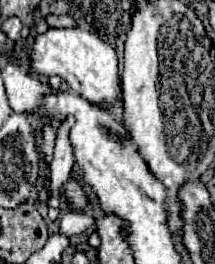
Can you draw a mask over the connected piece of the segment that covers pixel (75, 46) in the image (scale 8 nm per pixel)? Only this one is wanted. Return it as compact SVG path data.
M48 28L44 34L38 34L32 42L30 70L34 74L54 76L58 74L68 82L72 90L84 96L90 102L100 102L102 108L108 108L118 94L118 60L112 46L102 42L96 34L80 28Z

